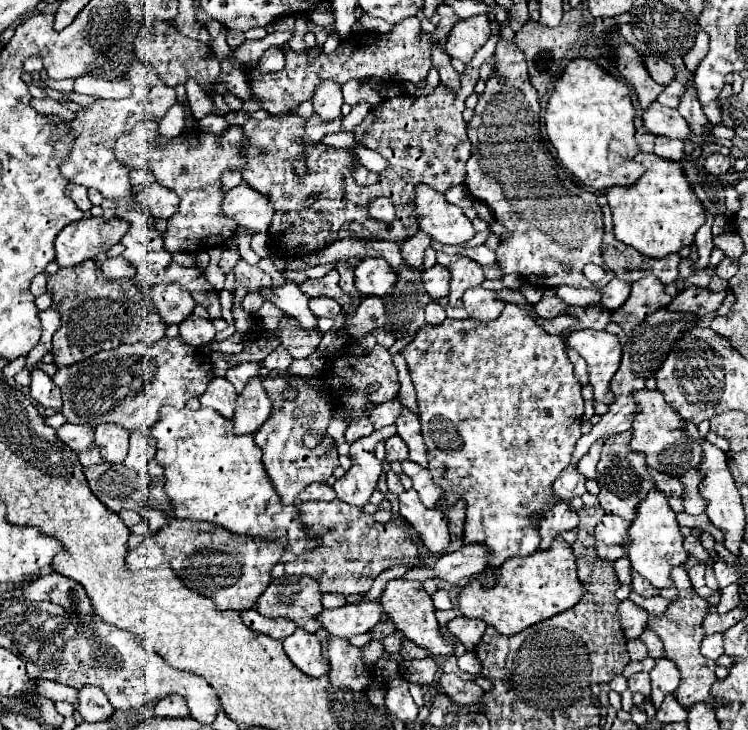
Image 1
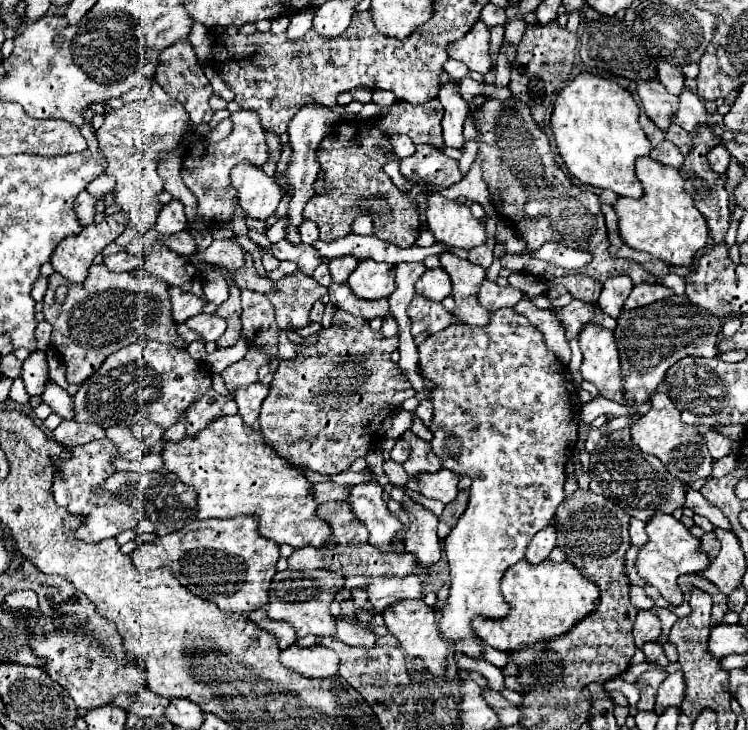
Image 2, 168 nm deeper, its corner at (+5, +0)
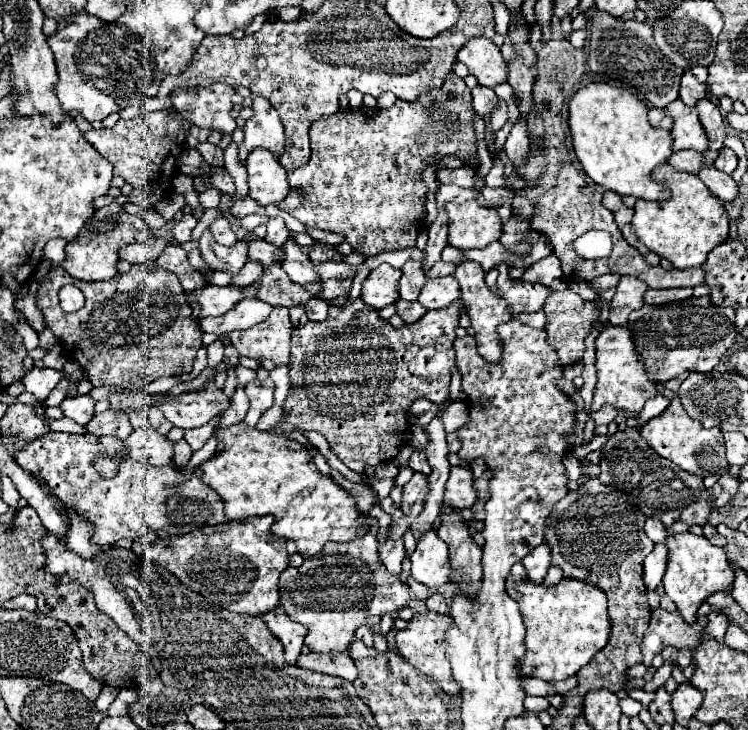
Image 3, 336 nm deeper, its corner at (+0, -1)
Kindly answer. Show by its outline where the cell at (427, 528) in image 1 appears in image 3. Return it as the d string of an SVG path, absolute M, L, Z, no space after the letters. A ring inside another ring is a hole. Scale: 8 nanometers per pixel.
M429 529L417 543L411 555L411 575L415 581L437 589L449 581L449 557L447 545L437 537L435 529Z

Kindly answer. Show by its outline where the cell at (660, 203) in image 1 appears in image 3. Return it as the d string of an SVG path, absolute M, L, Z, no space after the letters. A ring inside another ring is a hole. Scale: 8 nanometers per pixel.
M659 165L651 173L657 183L663 183L671 189L667 201L637 201L633 211L633 231L643 241L643 245L657 253L659 257L673 263L675 269L701 267L707 259L707 253L723 243L729 237L729 217L723 203L703 185L703 181L693 173L675 171L671 165Z

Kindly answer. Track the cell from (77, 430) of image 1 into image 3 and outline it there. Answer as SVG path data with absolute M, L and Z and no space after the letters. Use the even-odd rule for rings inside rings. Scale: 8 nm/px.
M103 411L99 415L93 415L93 419L87 423L87 433L91 435L111 435L111 437L117 437L117 439L127 439L129 433L131 433L131 425L129 425L129 419L125 413L119 413L119 411Z

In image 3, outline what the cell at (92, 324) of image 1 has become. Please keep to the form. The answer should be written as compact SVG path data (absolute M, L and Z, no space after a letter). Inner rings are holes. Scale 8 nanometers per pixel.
M143 263L143 265L131 265L127 273L117 273L113 279L101 281L101 283L85 283L79 281L71 275L67 275L61 267L49 271L49 285L43 285L37 293L39 301L37 307L43 311L49 329L57 339L61 339L63 349L67 351L69 357L79 361L85 379L93 387L139 387L139 375L143 375L145 365L147 365L147 375L157 379L163 375L181 375L189 373L193 369L193 359L197 349L203 345L201 335L203 331L199 329L197 321L193 319L193 309L189 307L189 301L185 297L185 291L175 277L175 273L157 267L153 263ZM73 283L79 287L85 295L85 307L75 311L75 313L65 313L59 307L57 291L65 285Z

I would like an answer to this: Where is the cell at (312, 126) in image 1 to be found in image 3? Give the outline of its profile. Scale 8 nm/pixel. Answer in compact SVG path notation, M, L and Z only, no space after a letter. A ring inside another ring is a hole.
M271 217L271 219L267 221L267 237L265 237L267 241L271 241L271 243L277 245L277 247L281 247L281 245L285 243L287 235L289 235L289 231L287 231L285 221L283 221L281 217Z

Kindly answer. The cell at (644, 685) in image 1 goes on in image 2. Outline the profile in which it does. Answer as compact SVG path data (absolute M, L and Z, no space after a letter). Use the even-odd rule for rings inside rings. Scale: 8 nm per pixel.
M652 666L644 674L640 674L638 684L640 684L642 696L640 696L640 702L636 704L638 710L654 710L656 692L658 692L658 688L666 676L668 676L668 672L662 666Z

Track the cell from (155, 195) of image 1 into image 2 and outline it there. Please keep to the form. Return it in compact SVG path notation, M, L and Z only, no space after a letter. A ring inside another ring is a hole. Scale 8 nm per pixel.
M172 200L170 204L162 206L158 220L156 220L156 232L158 234L178 234L186 228L186 216L182 202Z

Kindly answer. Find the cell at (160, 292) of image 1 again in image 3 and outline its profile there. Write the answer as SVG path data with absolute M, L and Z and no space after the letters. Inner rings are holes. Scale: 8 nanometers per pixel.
M205 285L203 289L195 289L191 291L191 295L195 297L195 301L199 301L199 317L217 317L227 313L235 303L239 303L243 299L243 295L239 293L239 289L235 285L227 285L227 287L217 287L217 285Z

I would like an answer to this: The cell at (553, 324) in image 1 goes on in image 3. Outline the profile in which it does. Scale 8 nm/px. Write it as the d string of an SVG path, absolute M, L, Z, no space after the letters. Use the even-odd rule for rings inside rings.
M539 309L539 311L535 311L535 313L523 313L523 315L519 315L519 321L525 323L525 325L529 325L529 327L543 329L545 323L547 323L547 317L545 317L543 309Z

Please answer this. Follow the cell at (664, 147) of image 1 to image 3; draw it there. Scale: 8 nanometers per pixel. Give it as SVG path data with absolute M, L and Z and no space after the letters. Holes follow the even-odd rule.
M673 151L671 157L667 159L669 165L673 165L679 171L689 171L689 173L697 173L701 167L701 155L699 151Z

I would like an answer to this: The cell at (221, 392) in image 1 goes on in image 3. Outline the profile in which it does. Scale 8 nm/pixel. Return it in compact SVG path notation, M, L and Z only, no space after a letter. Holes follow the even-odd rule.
M213 417L207 425L203 425L203 427L197 427L197 429L187 429L185 431L185 441L191 445L191 449L201 449L205 443L207 443L207 439L213 435L213 431L219 427L219 417Z

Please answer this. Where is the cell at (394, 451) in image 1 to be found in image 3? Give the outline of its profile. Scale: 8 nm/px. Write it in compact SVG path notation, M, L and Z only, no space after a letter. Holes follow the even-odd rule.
M415 449L413 455L409 457L407 465L409 465L413 471L421 471L421 473L427 473L427 475L431 473L431 467L429 467L429 463L427 463L427 457L425 457L423 449Z

